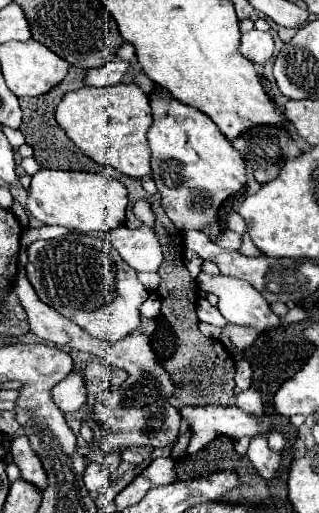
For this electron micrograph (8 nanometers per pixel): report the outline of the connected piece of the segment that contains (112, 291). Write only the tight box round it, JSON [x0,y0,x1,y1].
[26,233,150,343]

